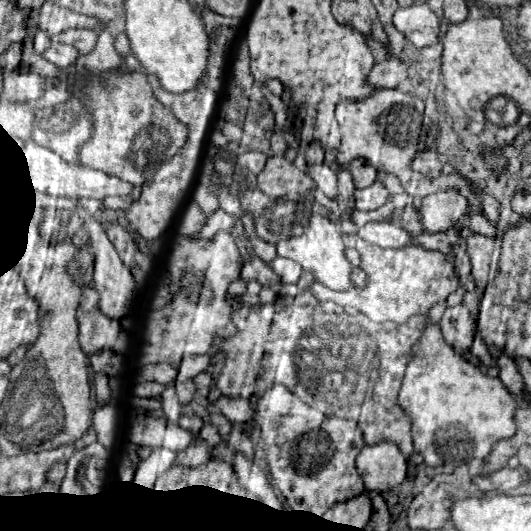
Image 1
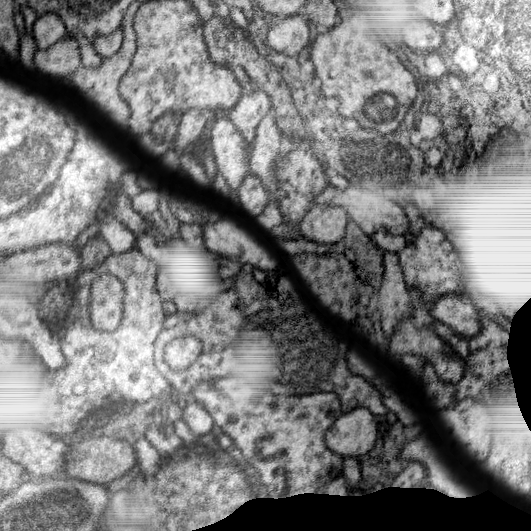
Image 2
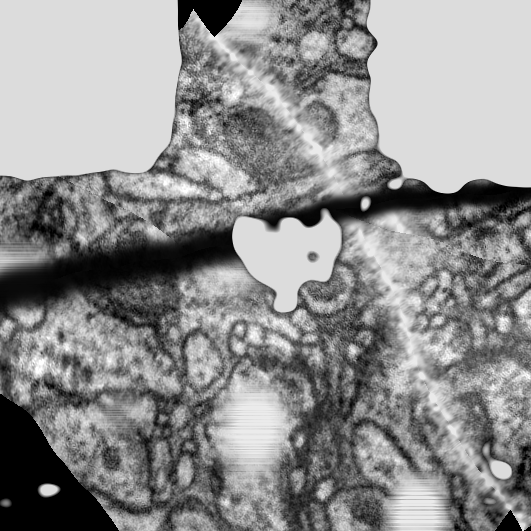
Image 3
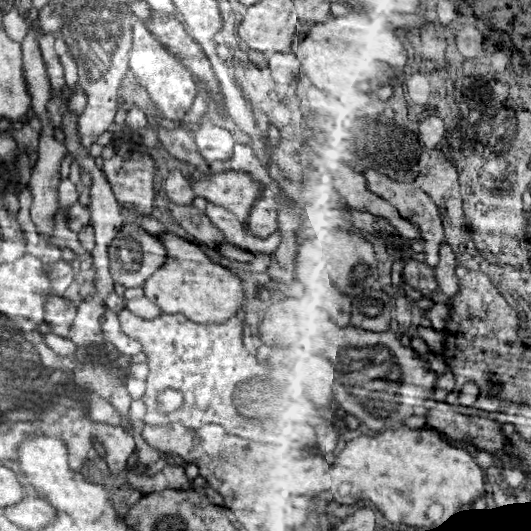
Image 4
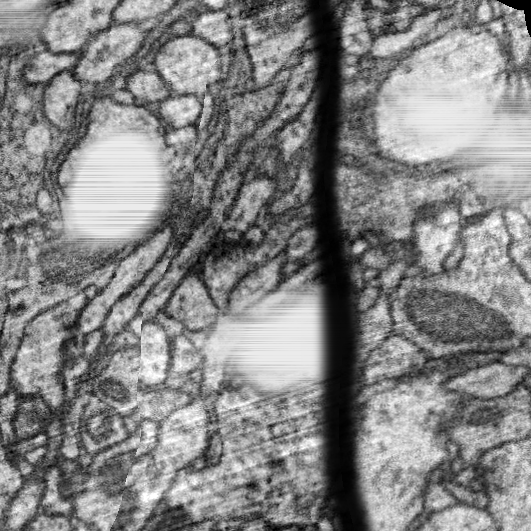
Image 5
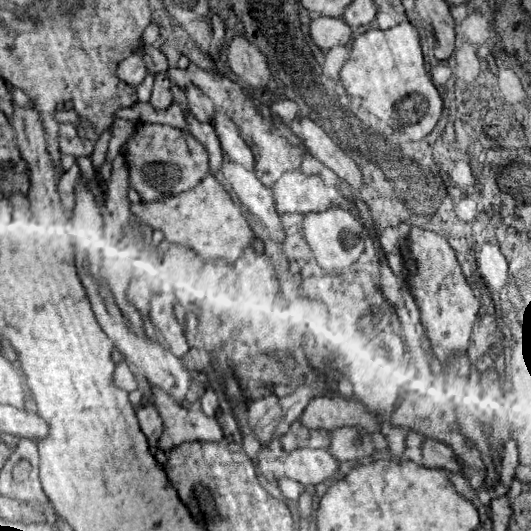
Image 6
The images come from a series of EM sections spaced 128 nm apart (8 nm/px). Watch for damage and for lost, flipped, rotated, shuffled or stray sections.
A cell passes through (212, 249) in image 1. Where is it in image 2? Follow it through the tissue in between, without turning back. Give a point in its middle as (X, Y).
(100, 369)

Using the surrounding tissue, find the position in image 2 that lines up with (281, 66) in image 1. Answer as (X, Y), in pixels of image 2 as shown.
(153, 110)

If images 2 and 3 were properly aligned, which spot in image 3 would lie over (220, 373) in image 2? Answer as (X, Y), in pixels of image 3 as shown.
(159, 345)

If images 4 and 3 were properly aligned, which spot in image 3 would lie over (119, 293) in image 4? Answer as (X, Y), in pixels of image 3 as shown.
(313, 320)

